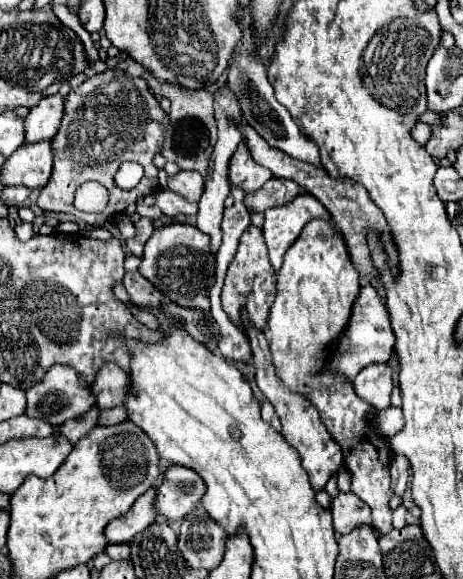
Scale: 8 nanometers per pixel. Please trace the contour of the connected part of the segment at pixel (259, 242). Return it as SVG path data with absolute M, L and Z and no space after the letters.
M249 226L241 240L239 240L239 248L235 258L231 260L229 268L227 268L227 276L223 282L223 292L221 292L221 302L223 302L223 310L229 314L229 318L233 320L233 324L237 324L241 328L241 306L247 308L249 312L249 320L251 326L263 330L267 316L269 316L269 308L275 300L275 270L269 264L269 256L267 256L267 246L263 242L263 234L261 228L257 226Z

